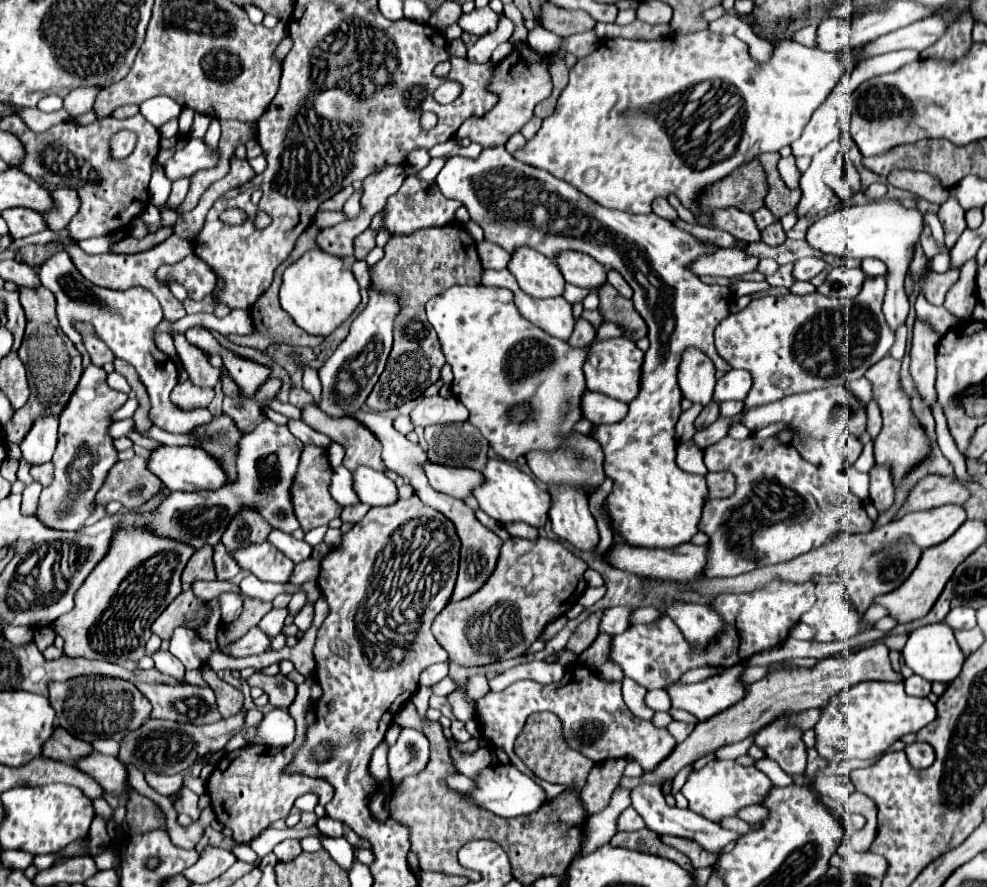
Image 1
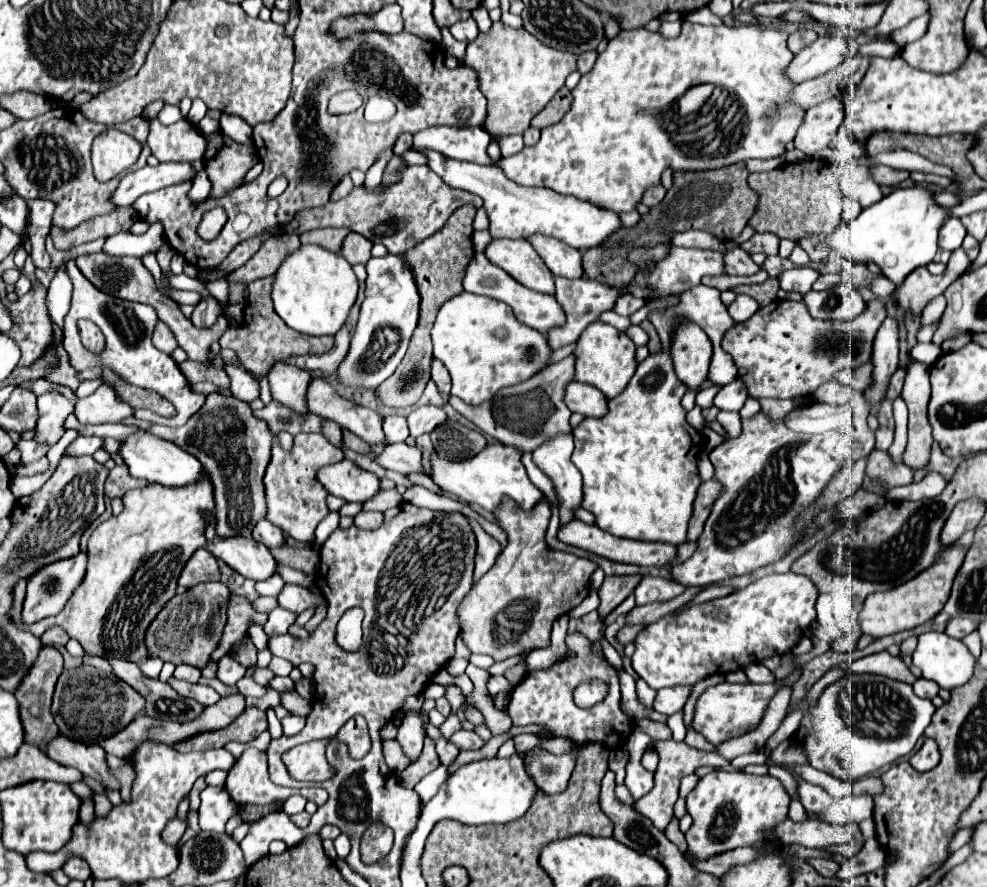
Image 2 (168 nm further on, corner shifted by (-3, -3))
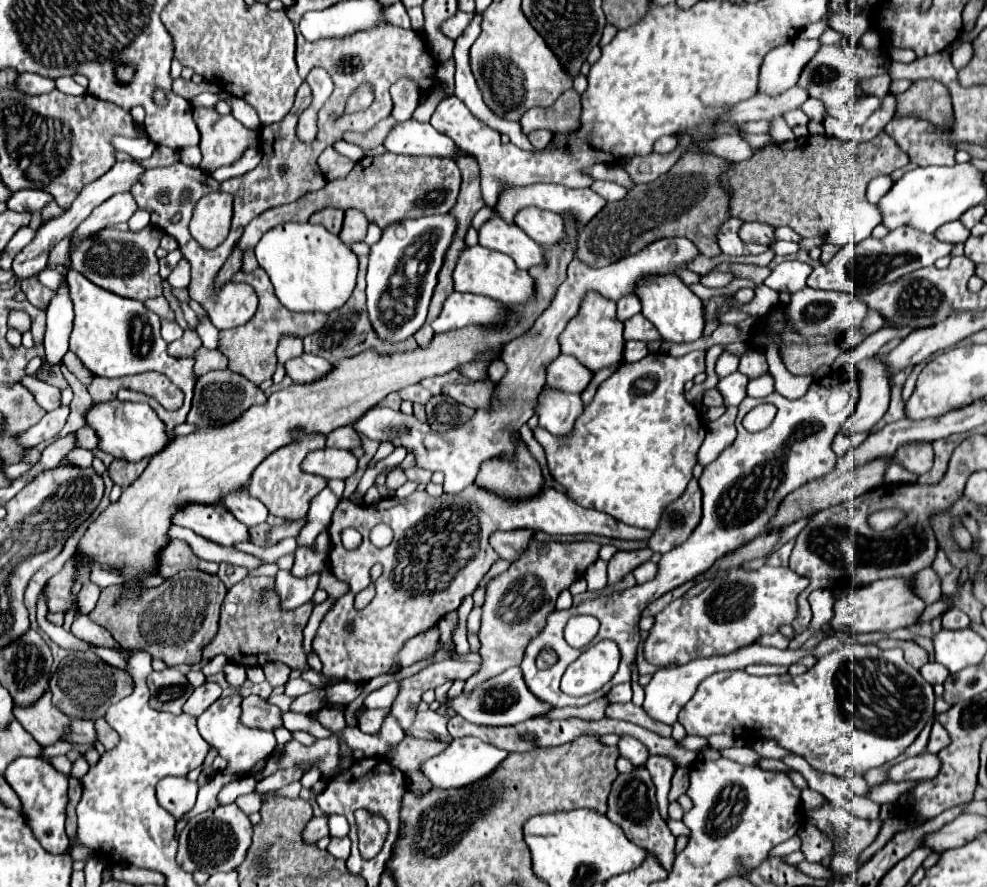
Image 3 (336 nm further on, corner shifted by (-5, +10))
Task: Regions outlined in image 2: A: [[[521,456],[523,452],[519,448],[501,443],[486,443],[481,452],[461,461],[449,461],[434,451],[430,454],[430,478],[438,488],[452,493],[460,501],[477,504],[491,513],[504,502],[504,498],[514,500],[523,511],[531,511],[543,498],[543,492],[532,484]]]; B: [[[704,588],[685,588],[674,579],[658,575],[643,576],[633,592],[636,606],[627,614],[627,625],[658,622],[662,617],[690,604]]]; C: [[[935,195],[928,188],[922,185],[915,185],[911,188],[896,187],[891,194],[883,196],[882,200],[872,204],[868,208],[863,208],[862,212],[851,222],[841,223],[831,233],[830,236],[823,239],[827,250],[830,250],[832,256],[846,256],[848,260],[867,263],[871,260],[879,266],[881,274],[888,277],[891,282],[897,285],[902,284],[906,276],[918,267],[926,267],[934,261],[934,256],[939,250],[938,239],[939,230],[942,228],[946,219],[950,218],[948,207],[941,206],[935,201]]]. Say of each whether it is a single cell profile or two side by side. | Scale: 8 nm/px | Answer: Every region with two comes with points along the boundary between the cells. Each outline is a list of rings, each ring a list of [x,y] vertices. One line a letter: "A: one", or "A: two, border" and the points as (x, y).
A: one
B: two, border (686, 588), (682, 593), (667, 600), (636, 605)
C: one

